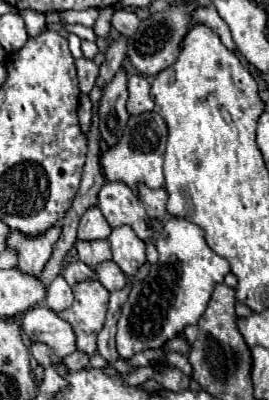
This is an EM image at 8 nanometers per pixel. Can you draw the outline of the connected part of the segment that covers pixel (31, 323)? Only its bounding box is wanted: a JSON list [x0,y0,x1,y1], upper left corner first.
[23,306,75,362]

